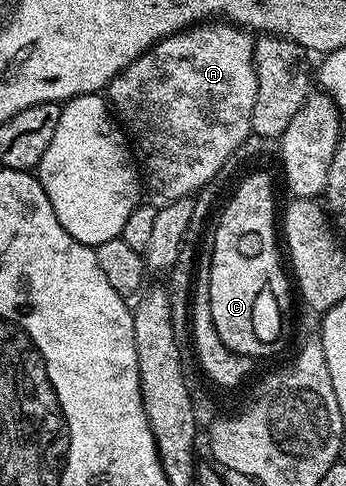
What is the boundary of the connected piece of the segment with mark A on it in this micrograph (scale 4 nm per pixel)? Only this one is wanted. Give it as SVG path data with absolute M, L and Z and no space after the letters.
M230 23L193 25L158 41L129 67L116 75L105 90L121 122L141 170L141 181L150 204L162 207L199 192L234 158L251 132L253 103L257 99L255 41L248 30Z

